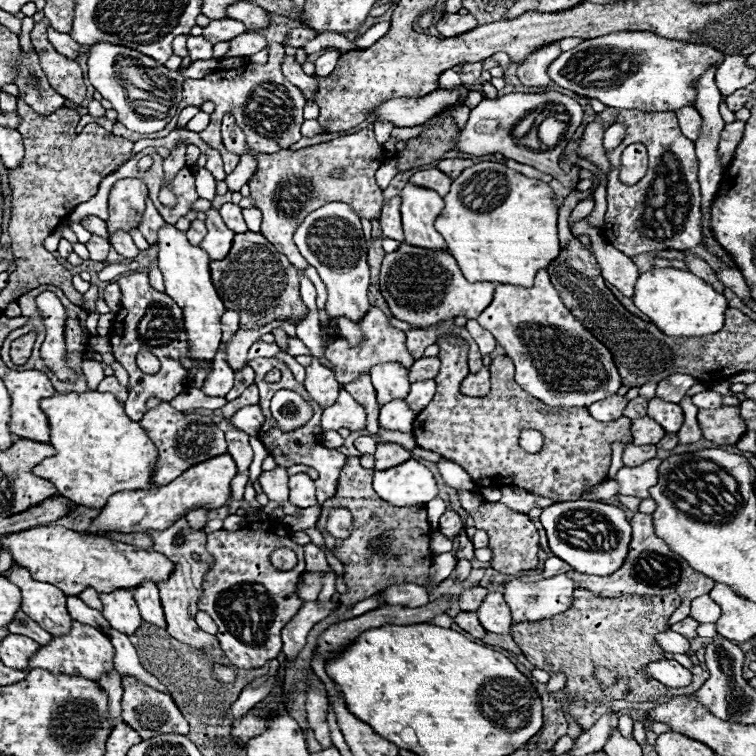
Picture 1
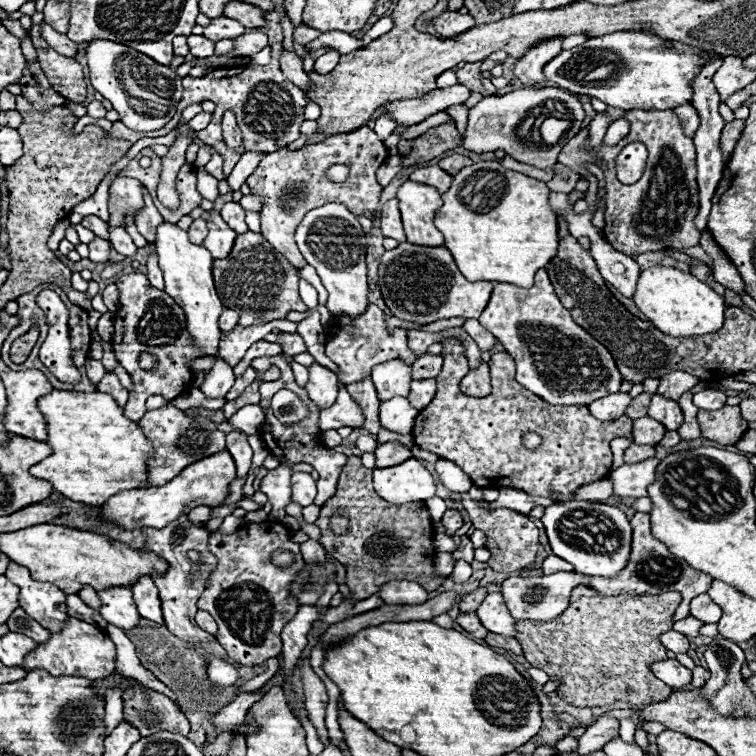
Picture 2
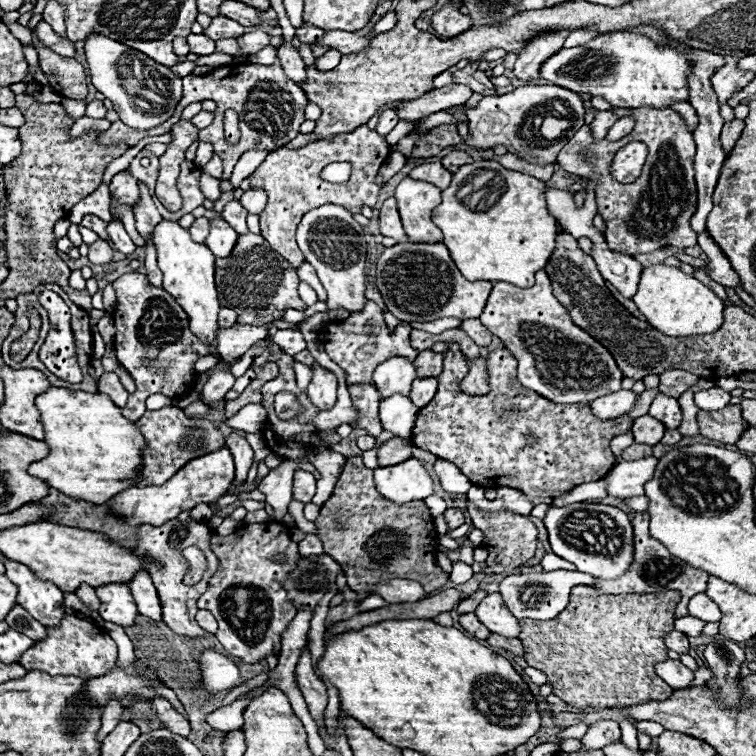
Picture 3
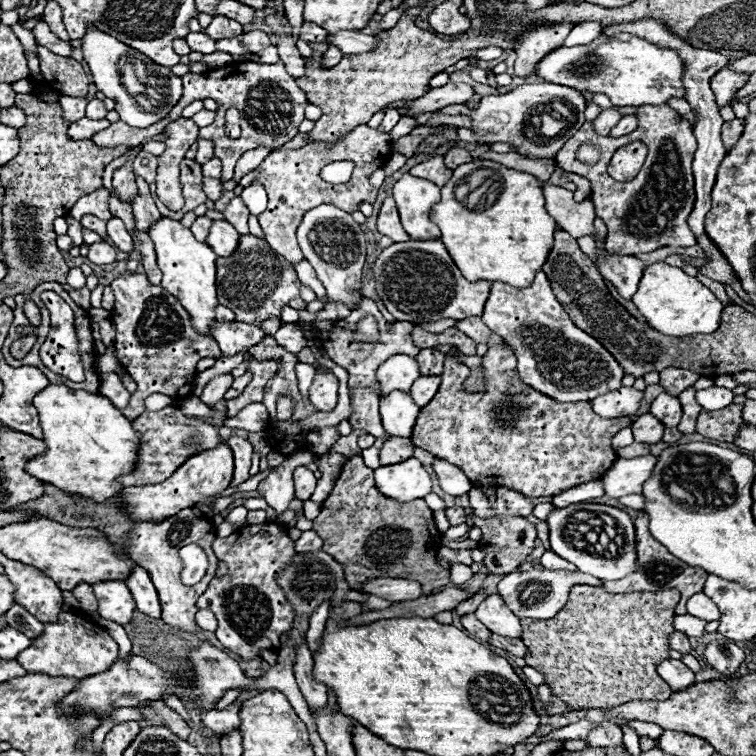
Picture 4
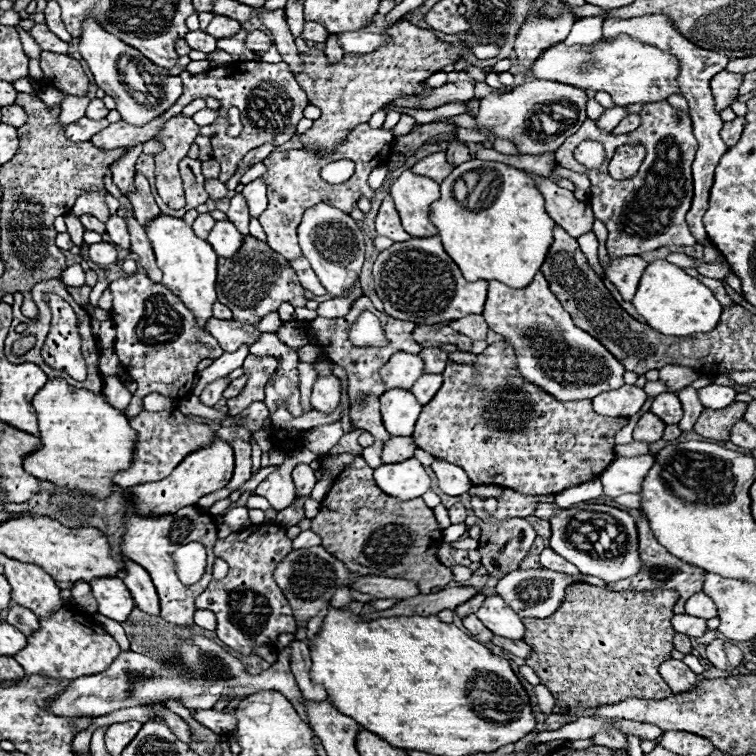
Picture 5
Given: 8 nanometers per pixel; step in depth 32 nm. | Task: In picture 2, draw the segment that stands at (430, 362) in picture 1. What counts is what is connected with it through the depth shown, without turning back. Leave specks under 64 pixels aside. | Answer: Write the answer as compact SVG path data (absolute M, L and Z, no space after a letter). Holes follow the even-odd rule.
M422 354L412 364L412 380L424 380L424 378L436 378L442 368L442 356L430 356Z

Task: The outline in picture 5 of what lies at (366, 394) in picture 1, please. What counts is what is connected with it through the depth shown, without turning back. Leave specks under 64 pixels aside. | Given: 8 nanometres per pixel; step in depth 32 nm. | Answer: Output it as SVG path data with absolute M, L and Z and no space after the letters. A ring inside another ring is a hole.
M364 396L362 402L350 406L350 422L354 428L362 428L370 432L376 440L390 440L390 434L384 430L382 418L380 418L380 404L376 396Z

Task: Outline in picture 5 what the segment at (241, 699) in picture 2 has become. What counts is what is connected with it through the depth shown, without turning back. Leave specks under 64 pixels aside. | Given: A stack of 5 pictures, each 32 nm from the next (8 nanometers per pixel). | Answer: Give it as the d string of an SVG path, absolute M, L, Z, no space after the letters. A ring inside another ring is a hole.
M234 708L226 710L226 712L216 712L216 710L198 710L196 718L202 726L210 728L216 734L226 734L232 732L236 728L236 716L234 716Z

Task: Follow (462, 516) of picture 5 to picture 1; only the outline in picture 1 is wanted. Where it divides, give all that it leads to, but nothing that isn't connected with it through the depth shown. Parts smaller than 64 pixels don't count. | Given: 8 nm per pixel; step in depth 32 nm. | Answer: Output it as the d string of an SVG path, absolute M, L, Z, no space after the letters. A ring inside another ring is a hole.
M452 510L444 512L442 518L440 518L440 528L438 528L438 532L444 534L448 540L454 540L460 530L462 530L462 518L460 518L456 512L452 512Z

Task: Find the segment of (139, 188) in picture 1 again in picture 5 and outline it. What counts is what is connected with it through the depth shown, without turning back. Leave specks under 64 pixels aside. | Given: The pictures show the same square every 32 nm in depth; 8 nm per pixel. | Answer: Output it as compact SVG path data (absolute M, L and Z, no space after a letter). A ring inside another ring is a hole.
M136 144L126 150L126 154L120 158L120 162L112 168L112 178L118 190L128 196L130 188L134 188L134 162L142 154L142 144Z

